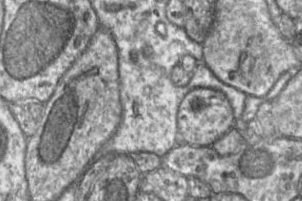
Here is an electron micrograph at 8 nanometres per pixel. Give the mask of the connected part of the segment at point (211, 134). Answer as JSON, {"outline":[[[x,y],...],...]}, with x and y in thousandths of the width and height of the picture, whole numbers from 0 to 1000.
{"outline":[[[659,433],[632,448],[606,488],[586,567],[586,617],[599,706],[639,726],[702,726],[778,627],[778,592],[772,542],[742,463]]]}

